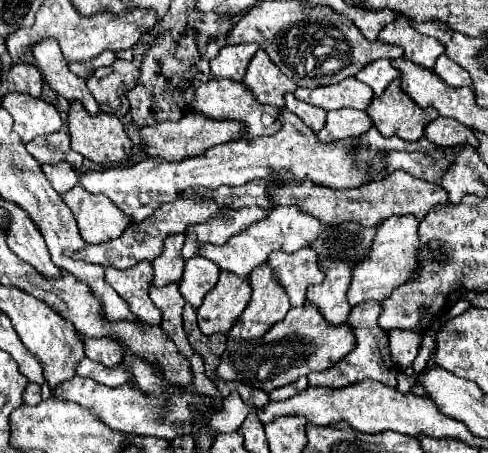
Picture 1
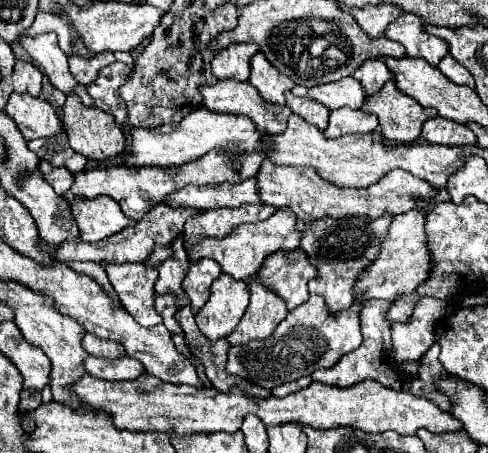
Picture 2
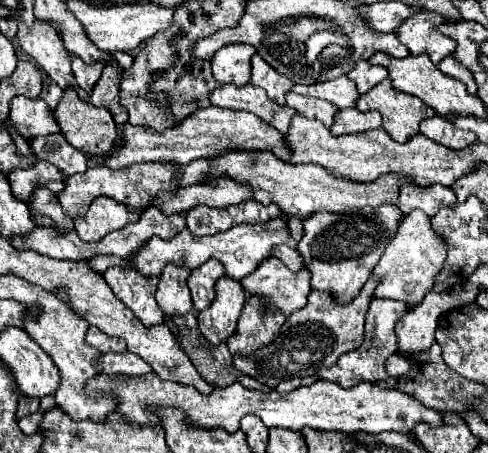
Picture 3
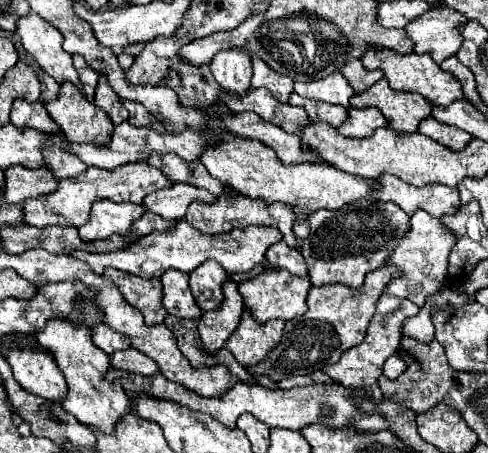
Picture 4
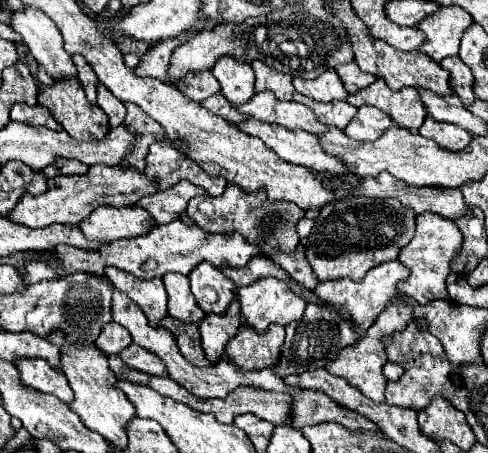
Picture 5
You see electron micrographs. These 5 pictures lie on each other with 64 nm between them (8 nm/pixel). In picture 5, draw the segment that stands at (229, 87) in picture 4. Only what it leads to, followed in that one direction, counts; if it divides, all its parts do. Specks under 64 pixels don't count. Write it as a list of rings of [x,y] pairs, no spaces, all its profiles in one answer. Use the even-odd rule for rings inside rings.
[[[220,58],[214,64],[212,74],[220,82],[222,96],[230,104],[240,106],[254,96],[254,72],[250,64],[240,64],[238,60],[232,58]]]

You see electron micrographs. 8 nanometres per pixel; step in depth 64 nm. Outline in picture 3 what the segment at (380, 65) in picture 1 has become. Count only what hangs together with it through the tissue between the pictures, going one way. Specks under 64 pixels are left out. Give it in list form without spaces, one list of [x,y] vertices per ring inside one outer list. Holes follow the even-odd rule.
[[[360,60],[346,76],[356,82],[360,94],[366,94],[370,88],[374,88],[374,84],[380,84],[384,78],[388,78],[388,70],[380,66],[370,66],[366,64],[366,60]]]

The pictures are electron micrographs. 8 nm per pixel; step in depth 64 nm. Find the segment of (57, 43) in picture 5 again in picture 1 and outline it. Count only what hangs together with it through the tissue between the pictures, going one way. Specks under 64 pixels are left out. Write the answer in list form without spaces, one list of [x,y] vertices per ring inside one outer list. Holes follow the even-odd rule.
[[[44,38],[36,42],[30,50],[36,58],[36,66],[40,68],[46,82],[52,86],[52,90],[56,90],[66,100],[80,100],[90,114],[100,112],[96,100],[86,88],[86,82],[68,70],[68,62],[64,60],[56,40]]]

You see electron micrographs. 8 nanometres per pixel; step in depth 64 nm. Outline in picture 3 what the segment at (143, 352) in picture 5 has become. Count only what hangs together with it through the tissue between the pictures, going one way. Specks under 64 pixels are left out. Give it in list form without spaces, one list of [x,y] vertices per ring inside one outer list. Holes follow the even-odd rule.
[[[108,352],[100,356],[100,366],[104,374],[126,374],[126,376],[142,376],[152,372],[152,368],[148,366],[148,362],[144,362],[140,356],[136,356],[134,352]]]

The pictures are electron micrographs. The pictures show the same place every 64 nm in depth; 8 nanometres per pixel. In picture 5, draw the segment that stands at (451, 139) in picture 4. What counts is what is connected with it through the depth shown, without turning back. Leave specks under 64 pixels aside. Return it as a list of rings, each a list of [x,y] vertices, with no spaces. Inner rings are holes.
[[[426,116],[426,120],[420,126],[418,134],[422,134],[428,140],[434,140],[440,148],[450,150],[450,152],[464,150],[470,144],[470,140],[472,140],[472,136],[464,128],[458,128],[454,124],[438,122],[432,116]]]

